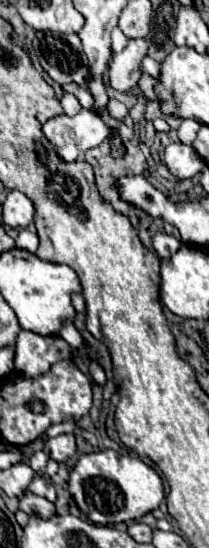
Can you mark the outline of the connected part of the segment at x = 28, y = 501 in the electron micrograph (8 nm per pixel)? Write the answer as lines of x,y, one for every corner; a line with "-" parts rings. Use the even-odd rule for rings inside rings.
29,490
19,496
19,510
27,512
27,514
39,514
41,518
55,514
55,506
47,498
41,498

